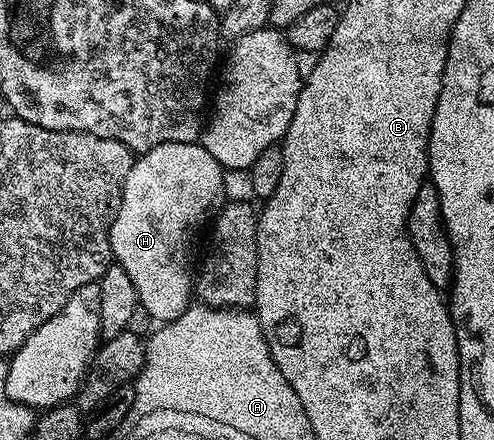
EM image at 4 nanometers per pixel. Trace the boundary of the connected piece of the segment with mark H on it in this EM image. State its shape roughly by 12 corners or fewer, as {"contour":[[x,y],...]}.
{"contour":[[201,144],[137,155],[112,259],[153,321],[194,300],[188,251],[223,197]]}

